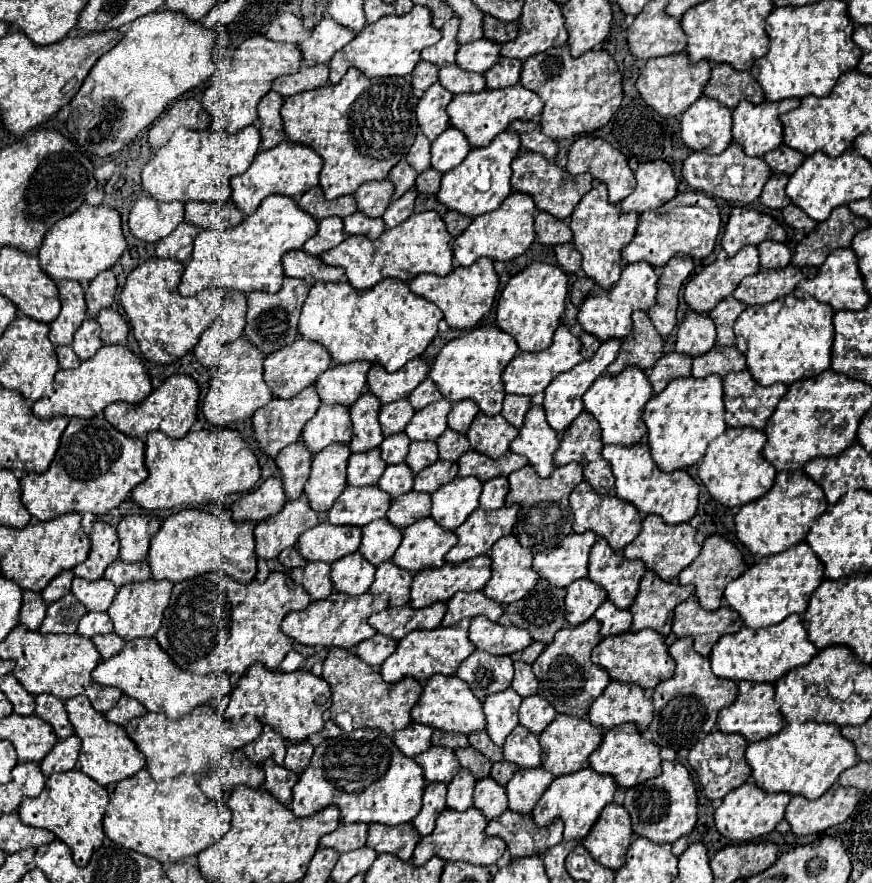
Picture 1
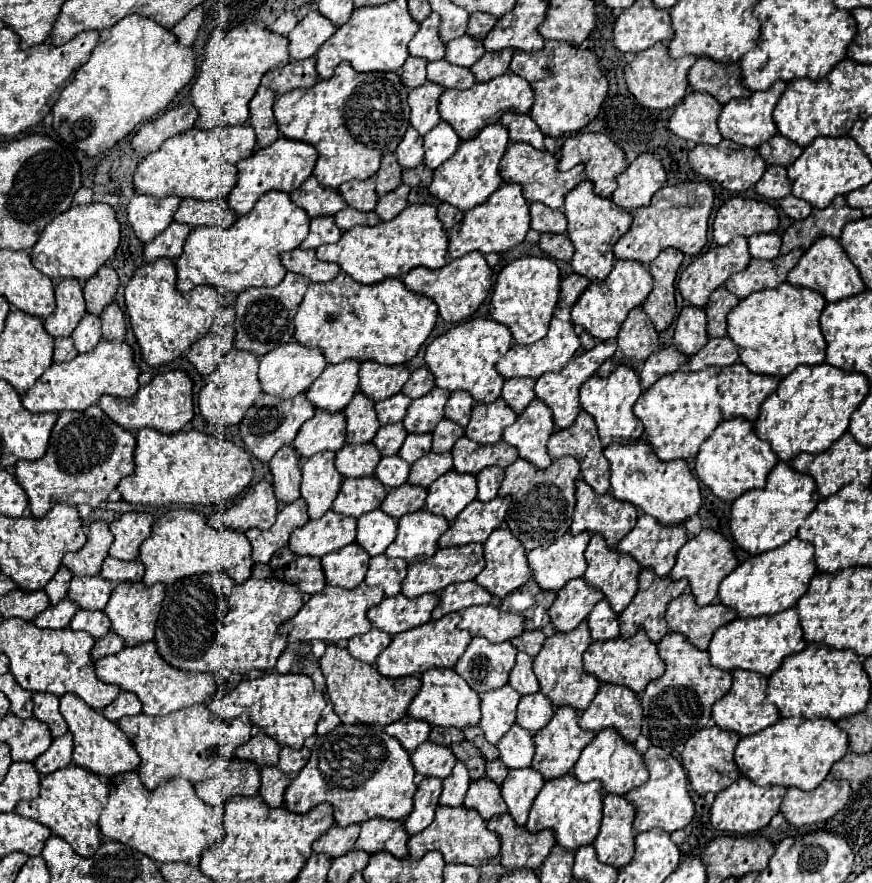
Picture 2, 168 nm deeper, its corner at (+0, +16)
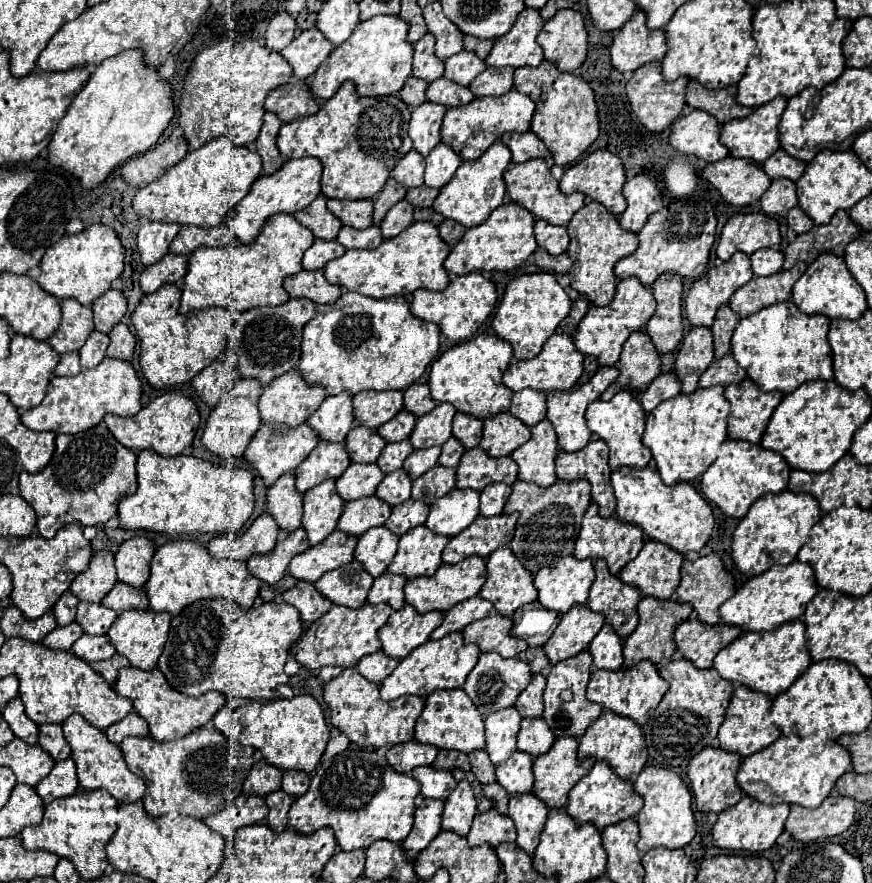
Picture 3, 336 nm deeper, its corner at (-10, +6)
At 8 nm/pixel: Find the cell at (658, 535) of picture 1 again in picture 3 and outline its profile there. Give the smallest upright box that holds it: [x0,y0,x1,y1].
[620,540,684,598]

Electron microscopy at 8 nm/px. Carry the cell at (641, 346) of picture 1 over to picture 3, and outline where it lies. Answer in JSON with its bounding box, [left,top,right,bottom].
[602,330,662,400]

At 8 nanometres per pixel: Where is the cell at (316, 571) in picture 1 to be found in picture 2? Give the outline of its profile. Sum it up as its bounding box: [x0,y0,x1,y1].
[282,556,326,596]

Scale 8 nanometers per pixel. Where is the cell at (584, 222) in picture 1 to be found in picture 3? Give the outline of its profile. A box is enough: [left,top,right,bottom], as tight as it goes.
[566,202,638,306]

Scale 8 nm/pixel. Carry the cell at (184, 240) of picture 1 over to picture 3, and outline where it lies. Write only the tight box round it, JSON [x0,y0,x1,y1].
[140,252,188,294]

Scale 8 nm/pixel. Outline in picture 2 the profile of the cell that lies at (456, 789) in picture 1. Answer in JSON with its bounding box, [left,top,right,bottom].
[440,762,470,806]

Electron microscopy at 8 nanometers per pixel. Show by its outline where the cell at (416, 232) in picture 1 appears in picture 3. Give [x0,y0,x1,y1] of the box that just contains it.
[324,222,450,300]

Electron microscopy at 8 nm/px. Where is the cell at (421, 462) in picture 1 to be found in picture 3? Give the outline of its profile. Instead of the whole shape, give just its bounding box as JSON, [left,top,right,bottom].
[404,446,440,478]

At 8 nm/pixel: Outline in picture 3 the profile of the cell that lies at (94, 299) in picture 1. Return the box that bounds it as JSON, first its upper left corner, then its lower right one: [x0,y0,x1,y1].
[92,288,126,334]

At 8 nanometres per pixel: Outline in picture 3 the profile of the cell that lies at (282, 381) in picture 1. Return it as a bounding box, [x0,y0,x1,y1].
[260,368,326,426]

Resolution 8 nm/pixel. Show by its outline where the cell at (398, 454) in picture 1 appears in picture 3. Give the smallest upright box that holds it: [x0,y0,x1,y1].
[376,440,414,474]

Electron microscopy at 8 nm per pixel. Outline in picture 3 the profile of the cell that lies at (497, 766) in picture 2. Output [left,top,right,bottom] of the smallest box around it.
[484,782,508,814]

